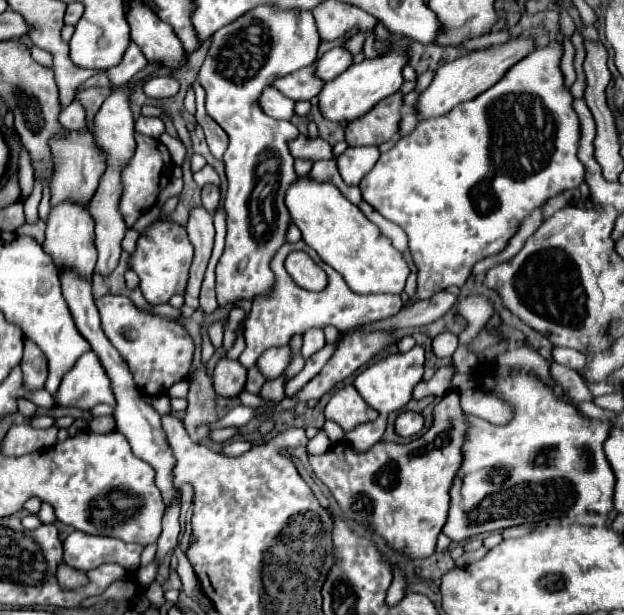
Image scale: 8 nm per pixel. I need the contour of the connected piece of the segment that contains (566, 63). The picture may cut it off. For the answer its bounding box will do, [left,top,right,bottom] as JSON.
[561,38,577,88]

